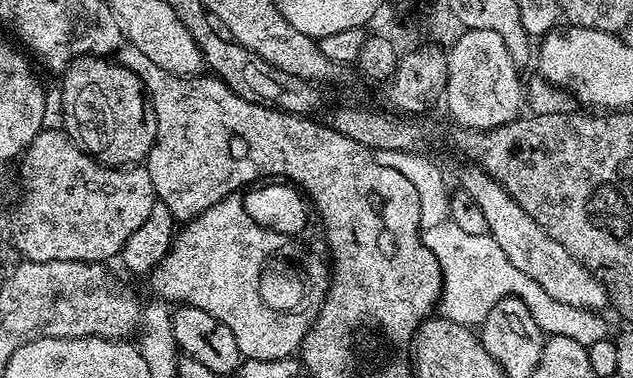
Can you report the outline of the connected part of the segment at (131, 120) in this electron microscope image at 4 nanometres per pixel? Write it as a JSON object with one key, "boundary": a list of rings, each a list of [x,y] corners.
{"boundary":[[[82,56],[62,72],[63,130],[102,166],[137,166],[153,148],[157,116],[140,78],[120,61],[110,60],[107,56]]]}

